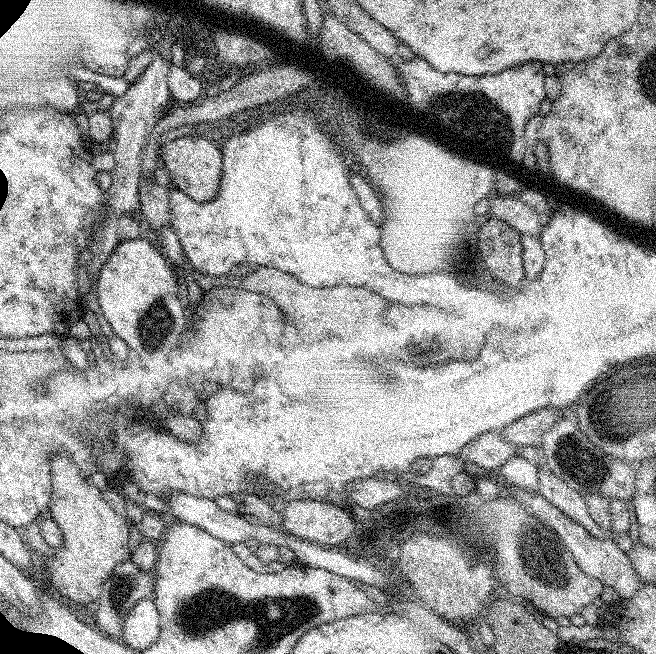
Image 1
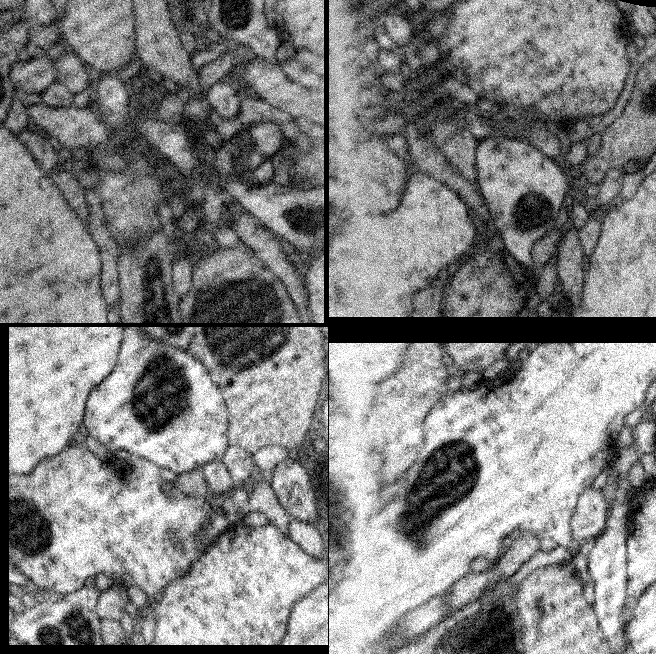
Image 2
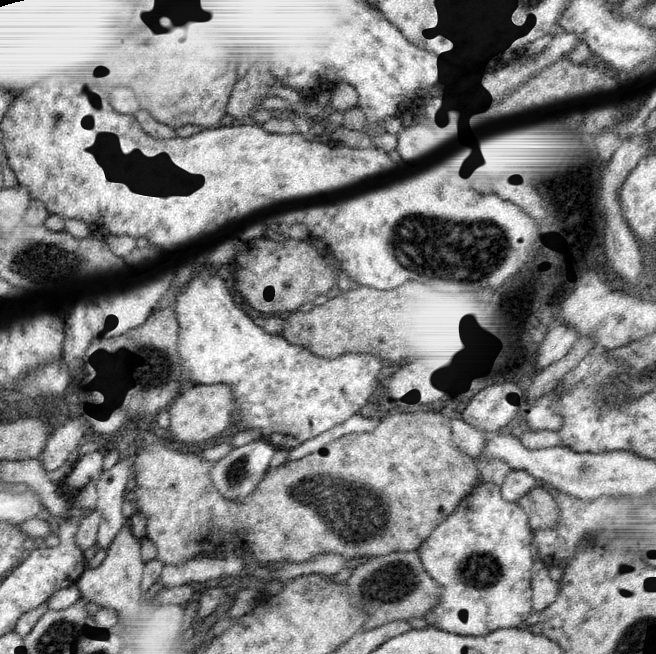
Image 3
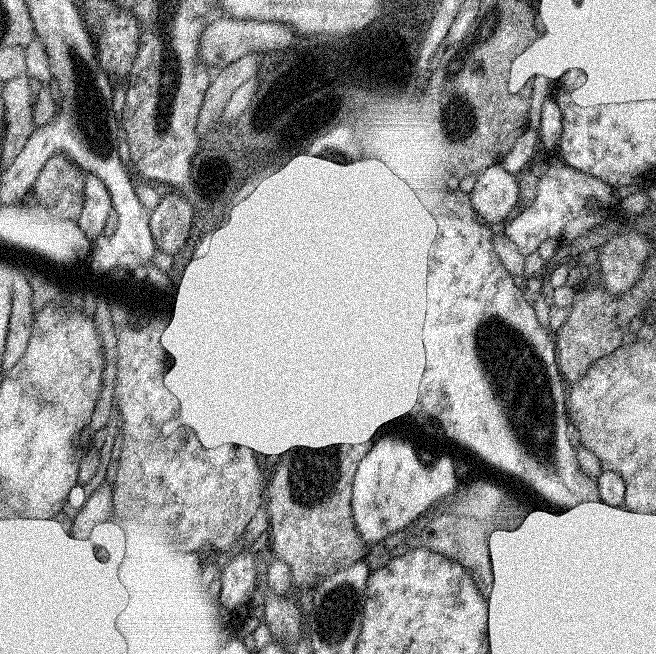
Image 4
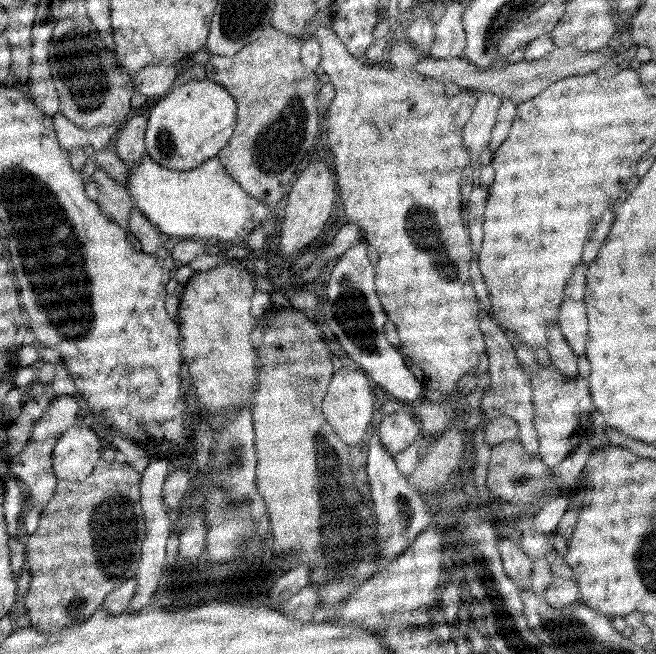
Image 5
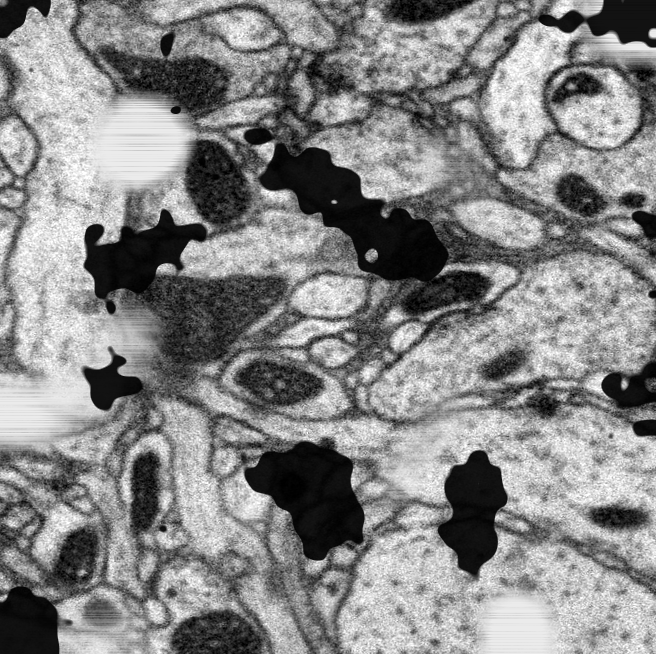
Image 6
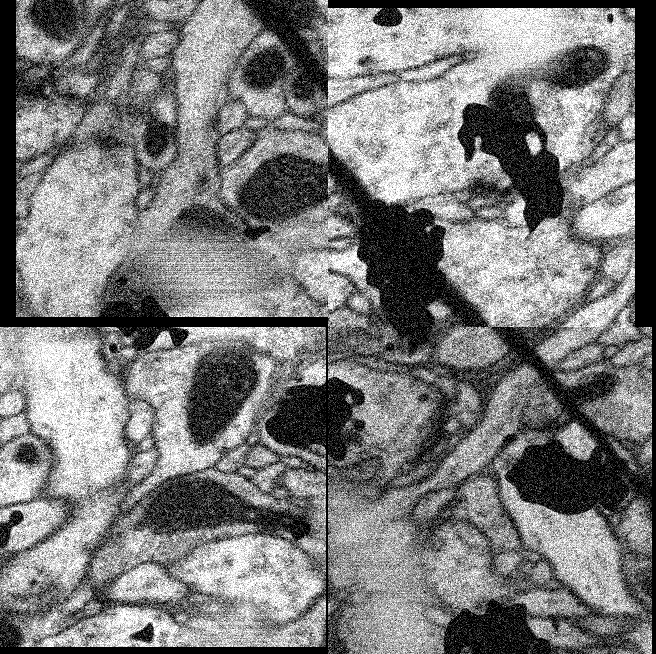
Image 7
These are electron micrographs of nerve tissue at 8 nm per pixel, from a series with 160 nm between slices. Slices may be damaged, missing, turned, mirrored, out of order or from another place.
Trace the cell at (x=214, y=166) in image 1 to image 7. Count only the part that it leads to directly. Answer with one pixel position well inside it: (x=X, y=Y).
(x=481, y=344)

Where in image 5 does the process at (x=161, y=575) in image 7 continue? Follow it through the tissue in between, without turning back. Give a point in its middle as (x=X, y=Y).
(x=33, y=467)

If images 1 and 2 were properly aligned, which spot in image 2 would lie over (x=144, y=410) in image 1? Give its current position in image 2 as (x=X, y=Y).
(x=590, y=271)

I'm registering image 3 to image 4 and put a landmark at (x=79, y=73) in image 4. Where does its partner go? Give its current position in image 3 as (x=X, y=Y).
(x=646, y=473)

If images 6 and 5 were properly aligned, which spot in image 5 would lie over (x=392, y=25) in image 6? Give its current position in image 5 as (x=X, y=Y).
(x=84, y=310)

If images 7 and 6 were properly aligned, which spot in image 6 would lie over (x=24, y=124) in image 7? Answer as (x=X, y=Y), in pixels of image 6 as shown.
(x=32, y=473)

